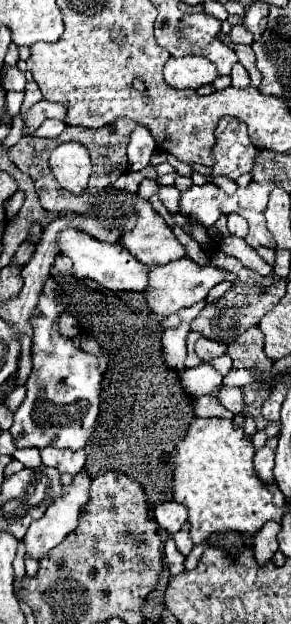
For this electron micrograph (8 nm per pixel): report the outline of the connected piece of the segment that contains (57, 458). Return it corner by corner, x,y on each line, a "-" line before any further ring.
50,447
42,449
42,463
48,467
56,467
60,473
80,473
86,461
86,453
80,451
72,451
72,449
60,449
60,451
52,451

